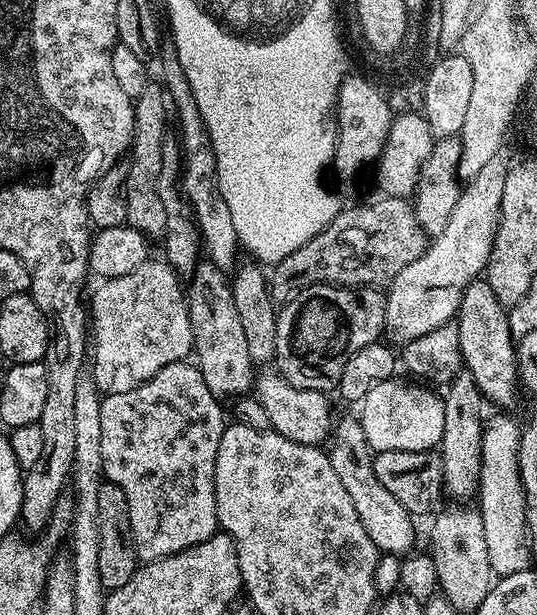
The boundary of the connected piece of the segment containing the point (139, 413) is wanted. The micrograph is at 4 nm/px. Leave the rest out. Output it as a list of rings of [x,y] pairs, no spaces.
[[[177,360],[164,366],[152,378],[148,378],[140,386],[132,390],[124,390],[120,394],[103,395],[100,406],[100,454],[102,455],[102,471],[109,483],[120,486],[128,498],[128,518],[132,522],[132,538],[134,549],[138,551],[139,561],[149,562],[162,560],[166,556],[174,556],[178,552],[188,550],[200,542],[210,539],[219,531],[218,515],[216,514],[216,494],[214,493],[214,475],[216,474],[216,450],[220,450],[220,438],[228,423],[222,417],[223,405],[218,397],[208,390],[204,383],[204,374],[200,374],[197,363]]]

